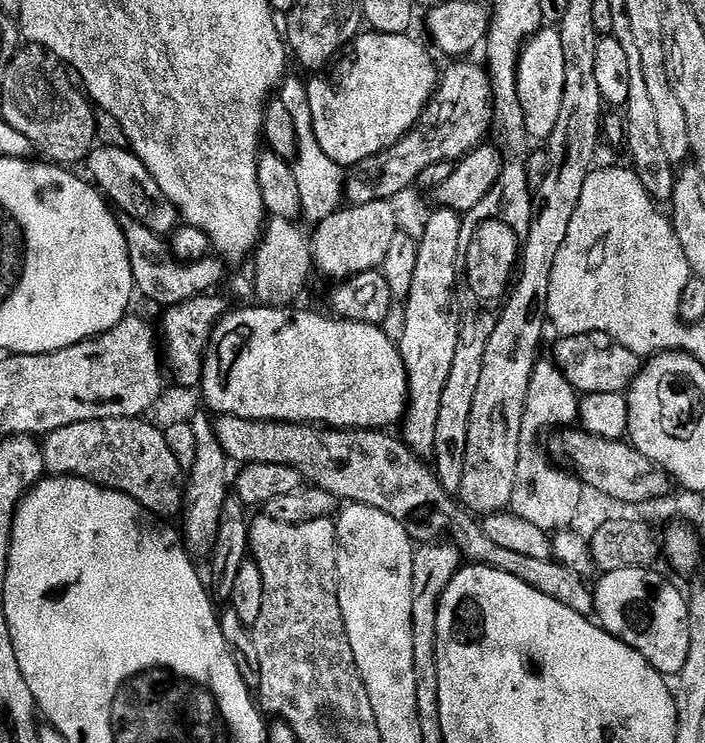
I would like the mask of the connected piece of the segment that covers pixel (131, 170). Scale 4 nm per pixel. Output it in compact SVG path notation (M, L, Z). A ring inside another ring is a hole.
M97 146L88 156L86 167L89 172L87 175L94 181L95 187L99 188L121 213L144 223L154 234L163 238L175 233L181 223L180 211L173 206L170 198L166 198L166 194L162 194L162 186L154 182L150 170L146 170L144 163L128 148Z

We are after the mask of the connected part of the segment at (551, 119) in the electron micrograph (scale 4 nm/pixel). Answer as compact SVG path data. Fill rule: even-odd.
M545 26L524 45L518 70L518 98L522 98L522 114L526 114L526 128L533 141L546 142L554 134L564 94L566 54L562 54L562 38L555 27Z

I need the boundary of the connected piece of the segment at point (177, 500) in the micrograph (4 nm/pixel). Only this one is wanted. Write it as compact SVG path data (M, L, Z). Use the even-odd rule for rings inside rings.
M121 418L118 420L87 420L62 426L43 437L44 471L54 476L77 476L80 480L89 480L101 484L103 488L113 488L124 492L130 498L164 522L172 522L184 511L184 493L186 491L186 472L178 466L178 458L170 454L166 446L164 428L155 428L147 424L144 418Z

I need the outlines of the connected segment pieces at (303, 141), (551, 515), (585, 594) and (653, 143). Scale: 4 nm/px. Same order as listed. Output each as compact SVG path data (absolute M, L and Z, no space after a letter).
M289 75L278 89L278 100L284 103L288 116L292 119L292 128L296 131L296 160L294 171L300 195L300 210L303 219L319 222L336 215L345 203L345 169L336 164L318 146L318 134L314 132L314 114L310 112L308 85L302 79Z
M551 359L537 360L534 374L530 378L530 390L526 390L518 474L514 474L514 494L510 510L518 518L538 526L538 530L549 534L571 529L575 525L572 523L580 512L580 503L584 500L586 488L580 483L579 476L553 461L542 440L540 444L540 432L551 433L553 430L567 429L575 425L579 418L580 396L576 388L570 386L570 382L566 382L564 372Z
M220 416L215 421L218 442L222 442L222 450L229 461L237 465L281 464L300 471L309 485L321 488L336 497L337 501L348 504L374 506L374 510L382 510L382 514L390 514L399 524L404 525L409 536L416 542L436 542L447 537L456 545L461 557L470 564L485 564L494 570L502 570L506 574L514 574L518 582L526 582L526 586L534 586L538 594L546 594L546 598L554 598L554 602L562 602L570 610L591 617L596 611L596 598L593 589L588 588L589 581L555 558L529 558L527 554L518 554L514 550L506 550L496 545L486 534L483 523L467 508L461 506L447 490L440 485L435 471L428 468L423 459L415 456L399 435L388 436L384 430L361 430L359 428L325 428L311 424L290 424L283 420L247 420L237 416Z
M630 55L630 98L626 105L626 119L624 120L624 135L626 149L632 155L630 167L636 177L646 186L646 190L657 202L671 201L676 185L677 169L670 162L666 150L662 147L662 137L658 131L658 121L654 105L650 98L646 78L642 78L642 58Z

